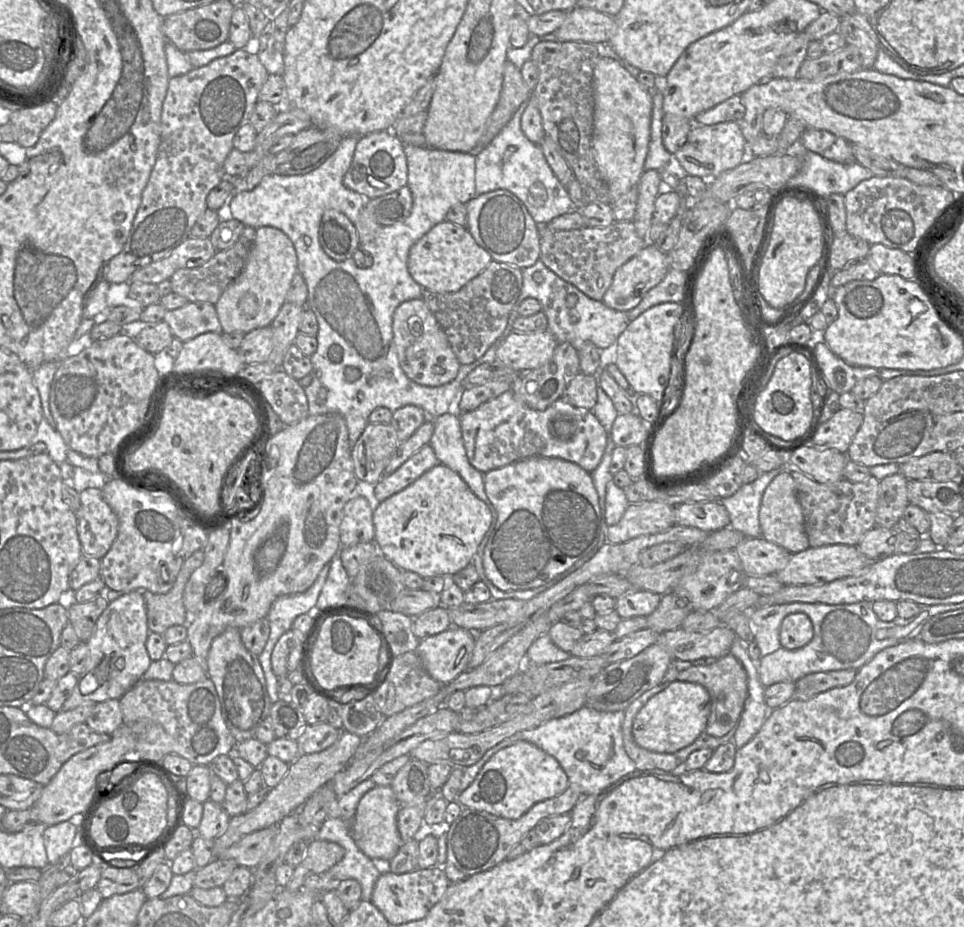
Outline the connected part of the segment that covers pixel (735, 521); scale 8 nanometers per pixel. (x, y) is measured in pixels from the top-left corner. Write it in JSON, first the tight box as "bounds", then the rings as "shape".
{"bounds":[720,467,785,538],"shape":[[[785,467],[761,473],[753,482],[743,484],[732,496],[720,499],[730,517],[730,527],[749,538],[762,537],[759,522],[760,507],[765,489]]]}

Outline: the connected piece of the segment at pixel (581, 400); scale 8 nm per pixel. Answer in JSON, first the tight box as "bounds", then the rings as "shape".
{"bounds":[562,372,598,410],"shape":[[[579,372],[567,385],[562,397],[574,407],[592,410],[597,402],[598,375]]]}

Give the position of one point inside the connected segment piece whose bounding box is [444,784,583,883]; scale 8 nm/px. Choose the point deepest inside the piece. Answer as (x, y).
(477, 841)

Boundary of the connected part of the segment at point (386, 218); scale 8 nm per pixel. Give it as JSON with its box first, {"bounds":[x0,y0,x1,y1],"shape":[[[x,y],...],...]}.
{"bounds":[366,185,413,226],"shape":[[[406,185],[399,190],[373,199],[366,199],[366,208],[380,226],[404,221],[411,213],[413,197]]]}

